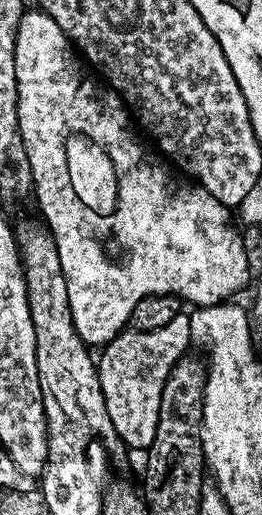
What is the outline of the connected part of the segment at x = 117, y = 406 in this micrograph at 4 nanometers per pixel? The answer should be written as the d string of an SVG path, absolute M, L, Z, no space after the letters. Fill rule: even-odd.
M181 312L162 328L125 329L99 351L98 369L106 412L110 412L110 424L114 424L114 432L118 432L129 451L146 452L150 444L154 444L154 432L158 432L158 408L162 404L166 376L170 376L170 368L174 368L177 360L189 353L192 345L190 317Z

